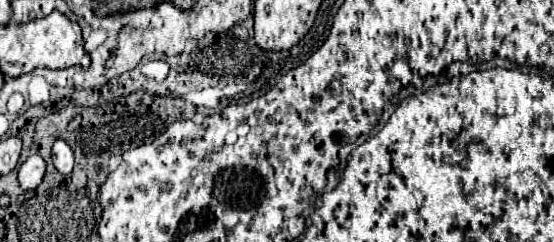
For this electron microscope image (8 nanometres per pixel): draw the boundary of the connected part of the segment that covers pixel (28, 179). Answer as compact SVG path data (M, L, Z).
M40 154L28 156L20 166L18 166L18 184L22 190L34 190L42 178L44 178L46 162L42 160Z

